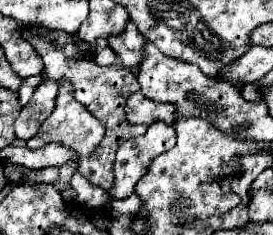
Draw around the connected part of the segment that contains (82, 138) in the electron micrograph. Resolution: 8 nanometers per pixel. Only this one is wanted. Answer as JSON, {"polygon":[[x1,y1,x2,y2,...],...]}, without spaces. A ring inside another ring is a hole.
{"polygon":[[63,79,63,81,59,81,57,105,55,105,53,113,45,119,45,123,43,123,41,129,39,129,39,133,27,141,27,147,29,147,29,149,39,149,39,147,55,141,55,143,73,147,73,149,79,153,79,157,87,157,87,155,91,155,91,153,95,151,95,147,101,143,103,135,105,135,105,125,103,125,85,105,81,105,79,101,73,99,73,85,71,85,67,79]]}

